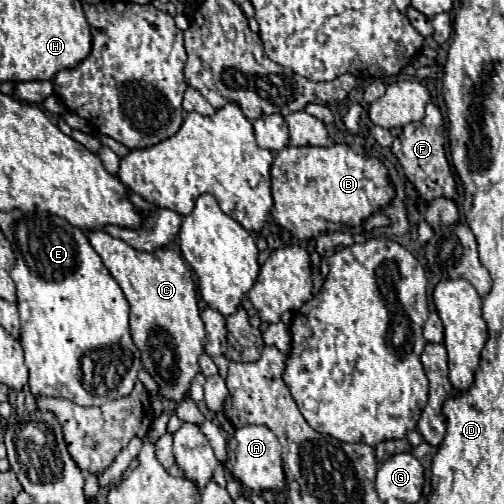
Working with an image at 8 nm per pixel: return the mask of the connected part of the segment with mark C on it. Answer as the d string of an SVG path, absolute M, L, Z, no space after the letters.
M94 230L88 234L92 248L100 254L104 266L110 270L114 280L120 284L126 300L130 302L130 328L132 328L132 340L136 348L142 354L142 366L150 372L154 382L158 384L160 396L172 402L182 402L188 396L190 382L200 372L198 358L204 354L206 346L206 328L200 316L196 284L192 280L192 272L182 262L180 254L170 248L160 248L156 252L138 252L132 246L128 246L124 240L112 238L110 234L102 230Z

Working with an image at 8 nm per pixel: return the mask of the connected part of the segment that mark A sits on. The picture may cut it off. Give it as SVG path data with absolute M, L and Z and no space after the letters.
M244 426L236 430L232 436L236 442L236 454L234 460L230 462L230 472L234 478L238 478L246 488L254 492L280 492L286 490L286 478L284 478L284 468L282 468L282 446L272 430L266 426Z

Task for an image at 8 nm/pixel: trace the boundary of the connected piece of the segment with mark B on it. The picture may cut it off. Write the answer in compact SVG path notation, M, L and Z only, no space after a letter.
M336 144L330 148L314 148L314 146L286 146L282 152L276 152L272 162L272 220L288 230L298 240L316 238L322 232L336 232L346 228L356 228L364 222L374 210L388 204L394 196L388 186L388 172L376 158L360 156L346 144Z

